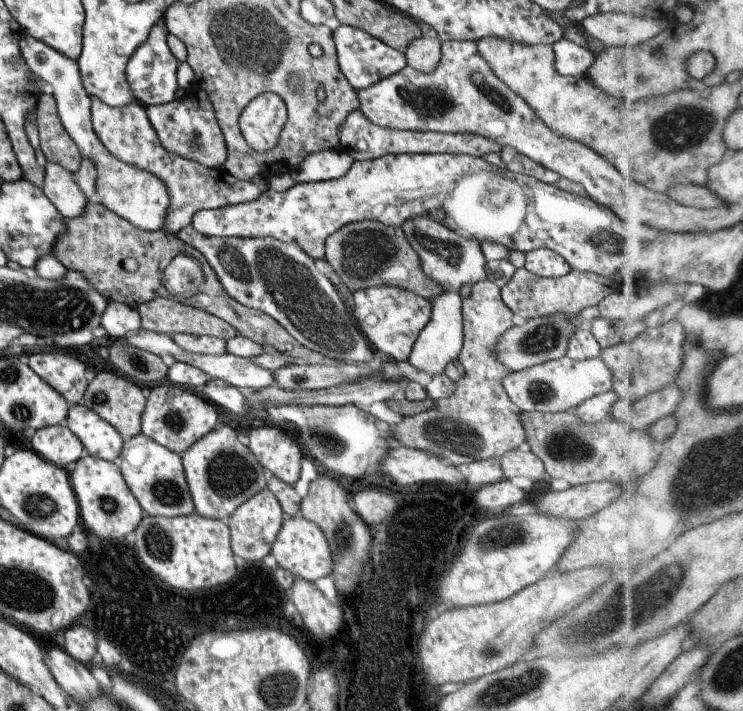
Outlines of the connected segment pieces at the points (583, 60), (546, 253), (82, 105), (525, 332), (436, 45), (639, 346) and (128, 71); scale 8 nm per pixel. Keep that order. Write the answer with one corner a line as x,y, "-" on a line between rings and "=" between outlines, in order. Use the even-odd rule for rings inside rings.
564,36
552,46
555,58
554,68
565,77
582,76
594,64
595,57
590,50
569,41
=
546,247
528,251
525,255
526,270
541,277
560,278
566,276
572,270
561,254
=
28,34
20,40
19,45
29,70
48,83
46,92
54,97
63,127
82,154
81,165
75,173
56,163
45,164
44,194
66,219
83,215
89,202
100,203
136,228
162,231
171,207
167,184
159,176
116,158
96,136
91,121
91,98
82,84
77,61
66,58
=
564,311
527,319
522,326
514,325
507,330
495,346
497,357
511,370
516,372
531,366
566,357
571,336
581,322
580,312
569,317
=
419,37
405,50
408,66
423,73
432,72
441,61
441,41
436,38
=
670,322
666,326
650,328
638,340
622,341
601,349
601,359
612,373
612,392
618,398
636,402
650,393
673,386
685,365
684,340
686,332
681,324
=
161,17
151,28
148,38
136,50
133,50
125,68
125,77
129,89
145,107
166,104
177,96
179,87
176,82
176,70
178,70
180,61
168,48
168,34
168,24
165,17

